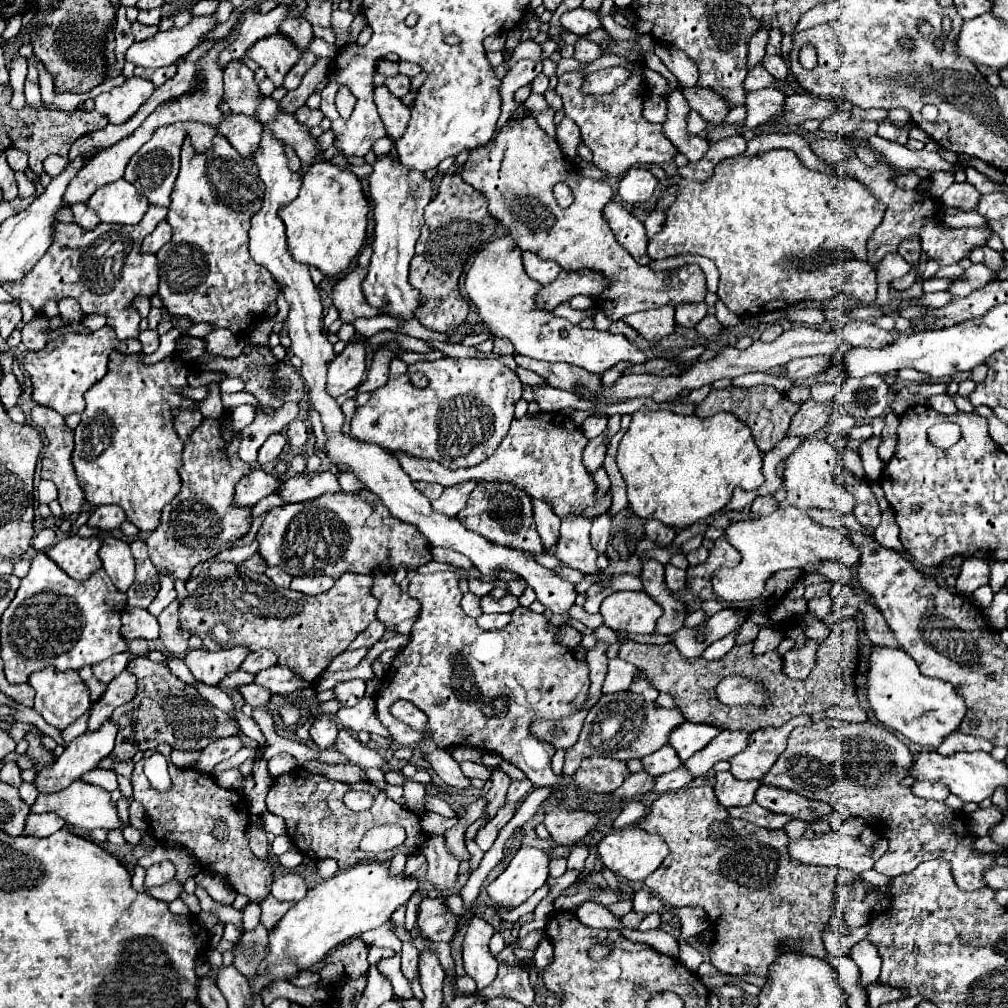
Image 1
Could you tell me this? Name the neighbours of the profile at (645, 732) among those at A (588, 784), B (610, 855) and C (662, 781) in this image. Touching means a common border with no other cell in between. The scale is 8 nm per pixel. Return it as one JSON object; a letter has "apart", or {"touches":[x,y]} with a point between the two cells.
{"A":{"touches":[597,755]},"B":"apart","C":"apart"}

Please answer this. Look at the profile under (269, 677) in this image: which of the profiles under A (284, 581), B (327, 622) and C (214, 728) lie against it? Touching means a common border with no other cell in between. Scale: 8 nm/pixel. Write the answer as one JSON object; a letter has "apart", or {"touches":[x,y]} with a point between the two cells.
{"A":"apart","B":{"touches":[296,672]},"C":"apart"}

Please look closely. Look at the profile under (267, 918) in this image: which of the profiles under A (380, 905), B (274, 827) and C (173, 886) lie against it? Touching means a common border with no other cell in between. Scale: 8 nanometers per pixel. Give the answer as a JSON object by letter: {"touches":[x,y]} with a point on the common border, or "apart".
{"A":{"touches":[282,917]},"B":"apart","C":"apart"}

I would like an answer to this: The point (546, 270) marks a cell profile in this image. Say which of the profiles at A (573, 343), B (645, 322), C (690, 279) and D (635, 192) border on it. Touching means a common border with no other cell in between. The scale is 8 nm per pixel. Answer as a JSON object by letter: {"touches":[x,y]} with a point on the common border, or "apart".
{"A":{"touches":[527,272]},"B":"apart","C":{"touches":[543,258]},"D":"apart"}

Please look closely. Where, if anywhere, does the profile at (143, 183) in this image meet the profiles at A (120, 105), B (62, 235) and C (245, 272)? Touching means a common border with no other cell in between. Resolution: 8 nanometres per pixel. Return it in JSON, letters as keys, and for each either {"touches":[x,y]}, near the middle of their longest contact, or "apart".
{"A":"apart","B":{"touches":[158,205]},"C":{"touches":[194,149]}}

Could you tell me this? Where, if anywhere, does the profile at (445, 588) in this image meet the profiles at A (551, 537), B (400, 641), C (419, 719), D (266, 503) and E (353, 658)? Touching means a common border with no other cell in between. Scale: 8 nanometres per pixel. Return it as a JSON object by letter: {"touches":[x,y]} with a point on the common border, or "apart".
{"A":"apart","B":{"touches":[404,646]},"C":{"touches":[405,722]},"D":"apart","E":"apart"}

